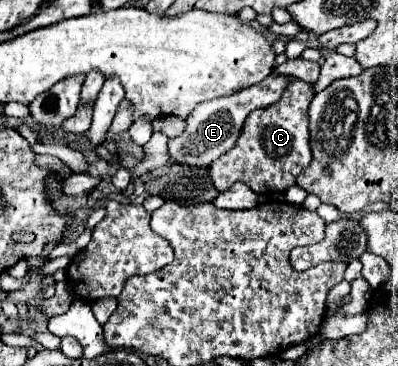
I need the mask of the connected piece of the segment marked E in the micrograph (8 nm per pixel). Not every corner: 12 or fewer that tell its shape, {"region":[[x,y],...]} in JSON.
{"region":[[294,76],[270,78],[196,106],[176,162],[210,166],[234,148],[252,110],[272,106]]}

